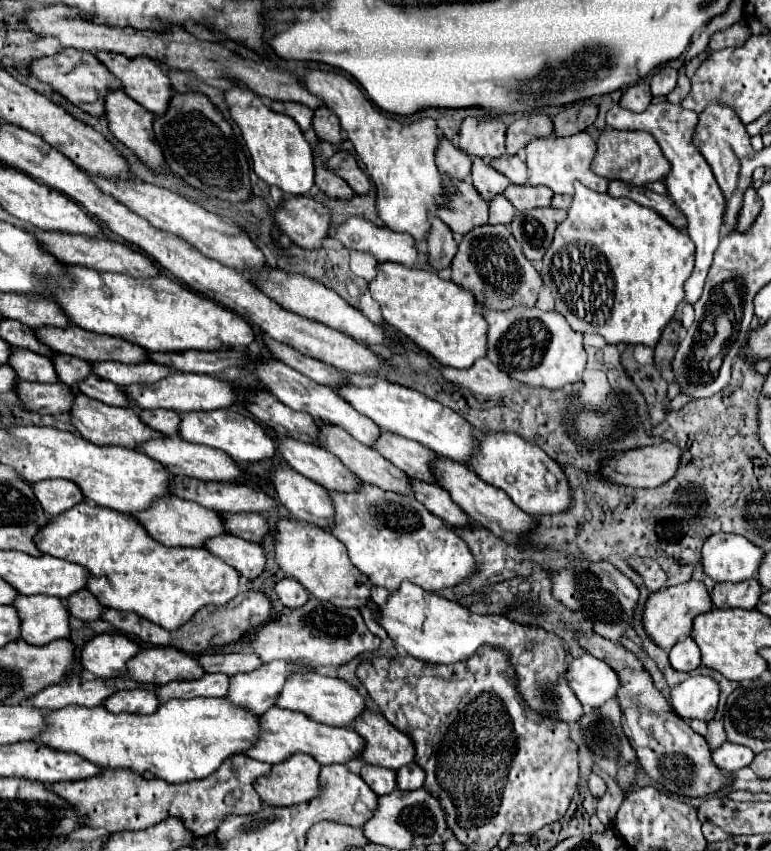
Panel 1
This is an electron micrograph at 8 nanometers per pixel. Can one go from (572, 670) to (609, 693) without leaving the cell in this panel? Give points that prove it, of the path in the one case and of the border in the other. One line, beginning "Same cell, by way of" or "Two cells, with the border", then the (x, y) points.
Same cell, by way of (592, 683)

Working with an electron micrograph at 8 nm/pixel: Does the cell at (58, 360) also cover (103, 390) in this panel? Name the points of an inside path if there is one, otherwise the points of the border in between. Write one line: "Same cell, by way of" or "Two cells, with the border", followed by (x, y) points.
Two cells, with the border (76, 388), (77, 383), (79, 383), (79, 381), (82, 381), (83, 379), (86, 379), (89, 375), (93, 374)

